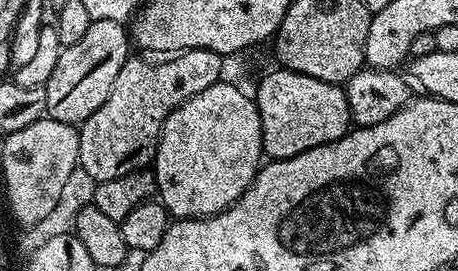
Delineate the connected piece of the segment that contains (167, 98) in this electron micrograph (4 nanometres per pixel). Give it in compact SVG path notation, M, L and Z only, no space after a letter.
M191 48L188 52L176 53L172 58L158 60L161 60L158 64L152 64L149 60L140 60L137 54L130 55L123 62L123 70L119 70L119 78L115 78L115 86L111 86L111 94L107 94L107 102L103 102L103 106L99 106L99 110L95 110L91 118L80 124L77 159L96 182L119 178L140 168L149 168L157 155L157 143L161 141L165 119L183 102L195 98L195 94L207 90L207 86L222 79L223 57L218 52Z

